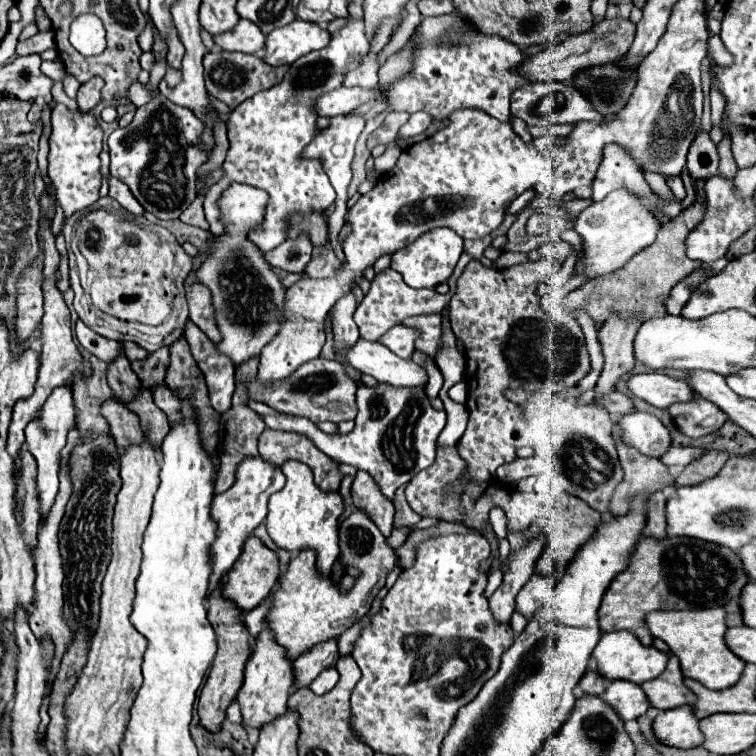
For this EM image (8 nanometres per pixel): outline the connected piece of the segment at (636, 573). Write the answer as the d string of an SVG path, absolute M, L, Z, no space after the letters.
M641 538L629 558L629 564L623 572L619 572L613 582L609 584L603 602L599 606L599 628L601 632L611 630L627 630L633 632L641 644L651 646L653 636L645 626L645 614L653 610L695 610L695 608L717 608L737 598L743 586L749 582L747 574L741 568L737 552L709 544L695 538Z

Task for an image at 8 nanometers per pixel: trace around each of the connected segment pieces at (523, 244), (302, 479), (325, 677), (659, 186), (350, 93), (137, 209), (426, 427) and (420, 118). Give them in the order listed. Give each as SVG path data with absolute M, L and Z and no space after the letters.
M521 210L517 214L517 220L513 222L513 226L507 230L507 244L503 246L505 252L529 252L529 250L535 250L543 244L547 244L547 238L545 236L531 236L527 234L525 230L525 224L527 224L527 216L533 214L533 210Z
M289 460L283 464L283 474L287 476L285 488L281 492L275 492L269 500L269 514L265 518L267 532L277 548L291 552L313 550L317 558L317 572L321 576L327 576L339 554L337 520L343 512L343 498L337 492L321 492L319 486L313 482L313 474L307 464Z
M329 668L329 670L321 672L321 674L311 682L309 688L311 688L315 694L323 696L323 694L327 694L327 692L337 684L337 680L339 680L339 672L337 672L335 668Z
M645 170L643 176L655 194L659 194L663 200L669 200L669 202L675 200L673 192L671 192L671 189L661 175Z
M337 88L333 92L327 92L325 96L317 98L315 112L317 116L339 116L355 110L363 102L373 98L373 90L363 90L363 88Z
M109 176L109 196L111 196L113 200L117 200L125 210L129 208L129 212L135 214L135 216L141 216L141 214L145 212L145 210L141 208L141 204L133 200L133 194L129 192L129 188L127 188L121 180L117 180L117 178L113 178L113 176Z
M379 384L377 388L361 386L357 390L357 406L359 414L355 418L355 428L345 436L325 434L311 420L297 416L267 414L261 418L267 428L305 434L333 460L365 470L377 482L385 498L393 502L399 486L433 464L437 438L447 424L447 414L431 408L425 388L393 388L389 384Z
M417 112L417 114L411 114L409 122L401 126L401 134L405 138L411 138L411 136L417 136L421 132L425 132L429 128L429 124L433 124L433 118L427 116L425 112Z

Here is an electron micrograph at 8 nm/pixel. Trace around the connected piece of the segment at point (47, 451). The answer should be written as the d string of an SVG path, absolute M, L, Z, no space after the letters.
M67 386L55 388L53 394L47 398L41 418L29 422L25 436L27 436L27 450L33 454L37 462L37 484L39 484L39 502L41 502L41 516L49 512L53 506L53 500L59 490L59 452L67 444L67 432L75 426L77 422L77 412L75 412L75 402L73 402L73 392Z

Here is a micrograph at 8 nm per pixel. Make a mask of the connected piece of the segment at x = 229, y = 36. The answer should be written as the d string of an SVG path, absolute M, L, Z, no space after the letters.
M239 20L239 24L233 30L219 34L213 40L217 46L229 52L245 52L245 54L263 56L263 48L265 48L265 36L249 20Z

